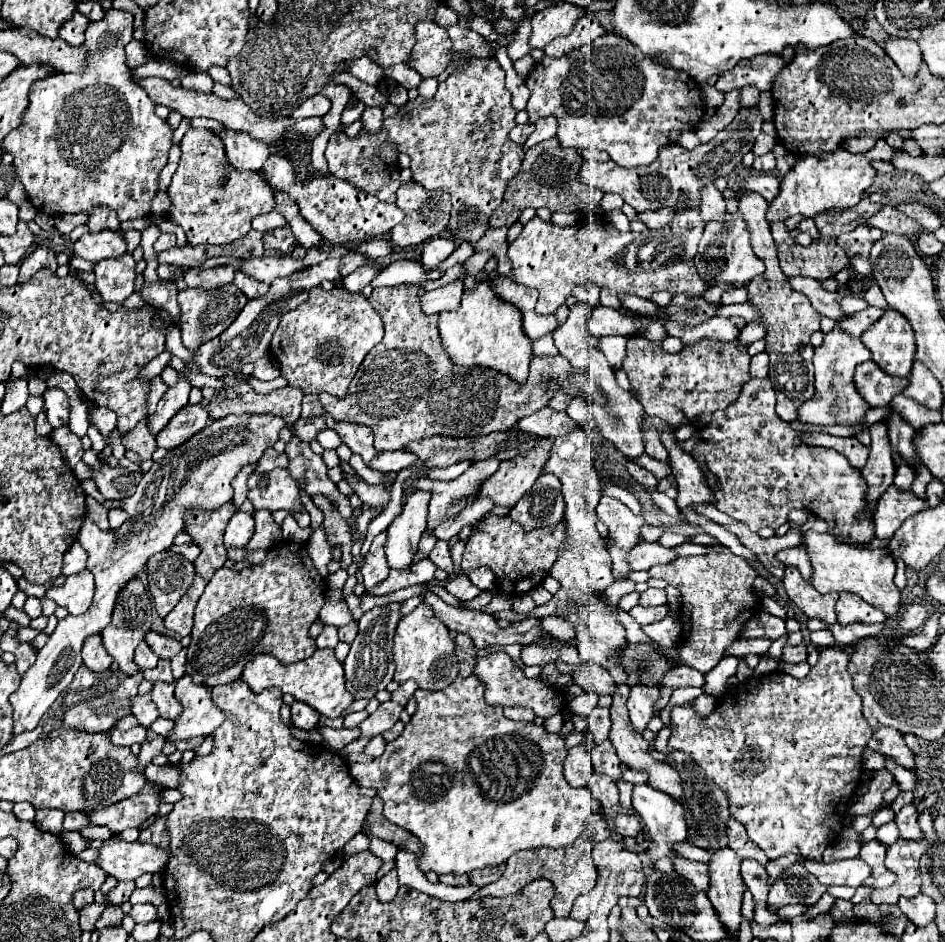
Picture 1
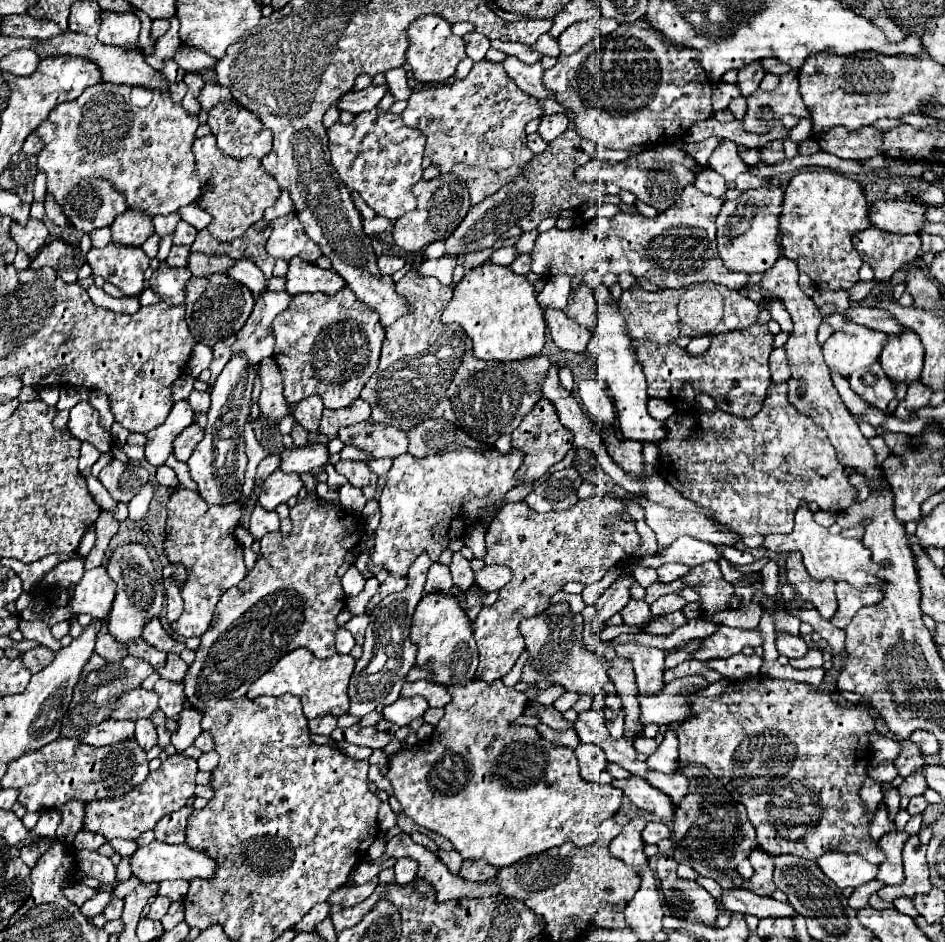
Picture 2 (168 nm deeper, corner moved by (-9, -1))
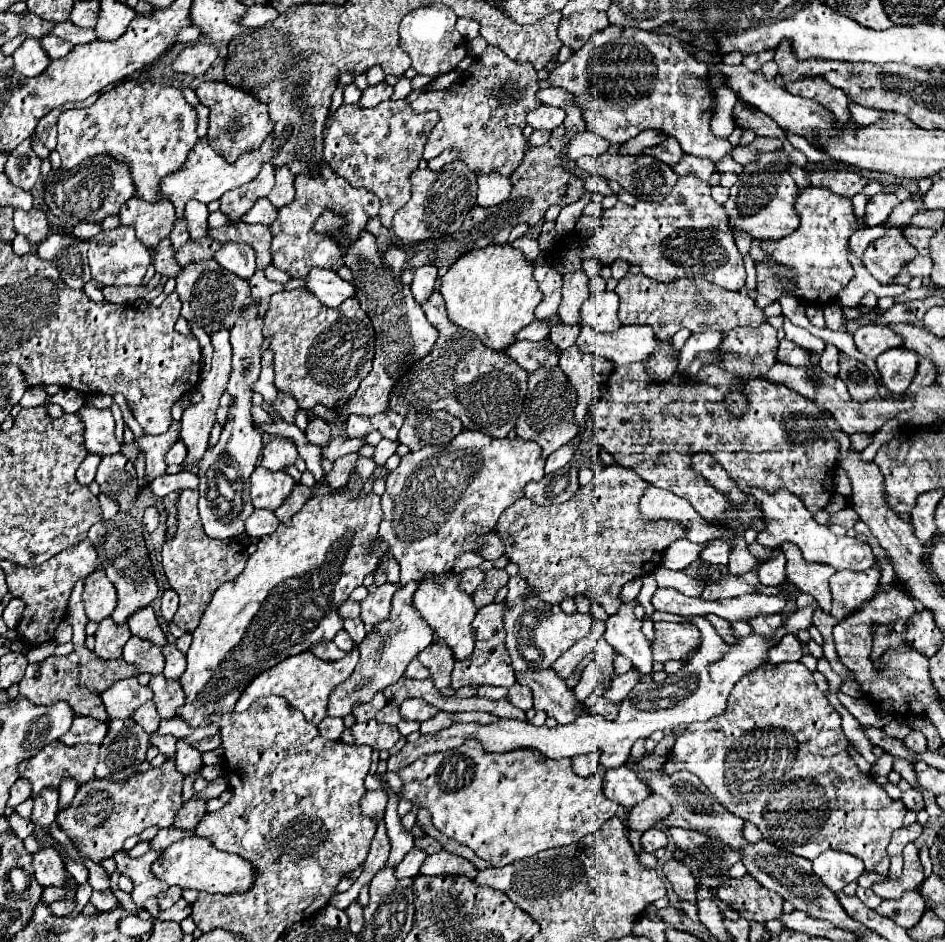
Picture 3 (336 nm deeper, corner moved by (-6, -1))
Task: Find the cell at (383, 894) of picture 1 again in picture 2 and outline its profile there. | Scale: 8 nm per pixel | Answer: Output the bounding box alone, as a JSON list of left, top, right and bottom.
[394,858,416,884]

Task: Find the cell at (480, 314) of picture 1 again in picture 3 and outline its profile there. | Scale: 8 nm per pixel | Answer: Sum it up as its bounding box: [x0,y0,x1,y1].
[441,244,543,352]

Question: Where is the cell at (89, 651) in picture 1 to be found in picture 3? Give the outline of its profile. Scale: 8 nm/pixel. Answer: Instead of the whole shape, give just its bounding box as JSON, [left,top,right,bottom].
[95,618,131,660]

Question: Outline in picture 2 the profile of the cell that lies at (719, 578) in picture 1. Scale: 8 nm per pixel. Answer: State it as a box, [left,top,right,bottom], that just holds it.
[682,562,734,616]

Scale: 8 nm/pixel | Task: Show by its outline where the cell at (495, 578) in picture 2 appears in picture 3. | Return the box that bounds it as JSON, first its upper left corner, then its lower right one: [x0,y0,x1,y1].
[505,576,591,674]

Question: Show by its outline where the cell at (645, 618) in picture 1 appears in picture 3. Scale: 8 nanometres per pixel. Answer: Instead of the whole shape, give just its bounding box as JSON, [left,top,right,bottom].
[651,622,701,660]

